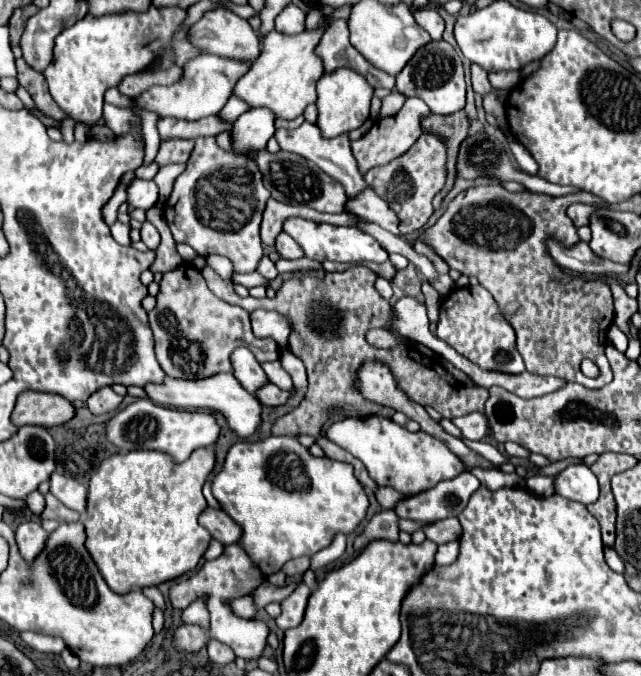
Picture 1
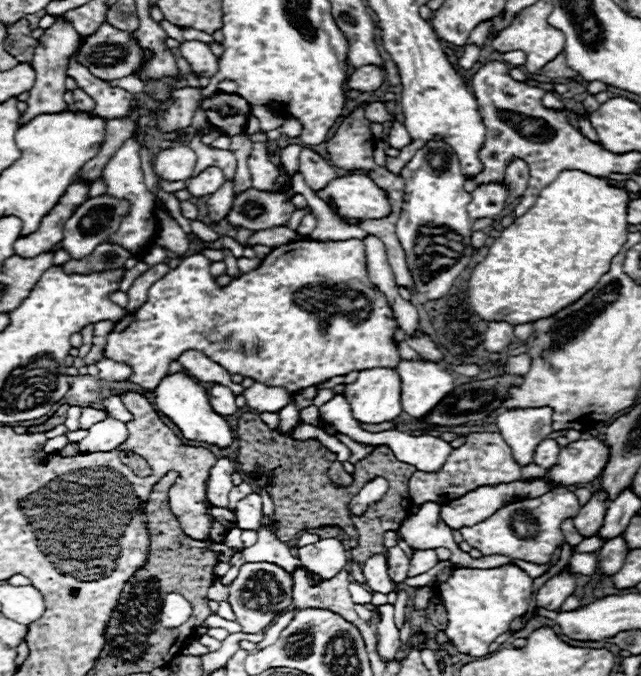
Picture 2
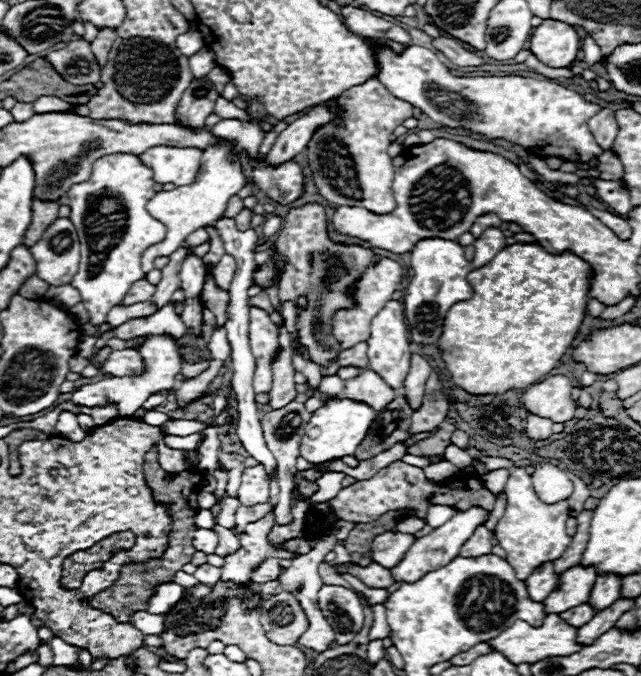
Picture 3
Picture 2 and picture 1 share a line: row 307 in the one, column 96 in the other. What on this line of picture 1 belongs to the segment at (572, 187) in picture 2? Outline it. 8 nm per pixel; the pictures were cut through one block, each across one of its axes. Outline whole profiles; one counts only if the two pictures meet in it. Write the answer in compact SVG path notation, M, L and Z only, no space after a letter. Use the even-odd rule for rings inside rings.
M200 448L186 462L172 462L160 452L126 452L106 458L90 478L88 504L82 524L86 528L86 550L98 566L102 578L116 594L128 594L136 588L160 586L194 570L208 548L210 536L198 524L198 514L206 508L202 486L214 468L214 450Z

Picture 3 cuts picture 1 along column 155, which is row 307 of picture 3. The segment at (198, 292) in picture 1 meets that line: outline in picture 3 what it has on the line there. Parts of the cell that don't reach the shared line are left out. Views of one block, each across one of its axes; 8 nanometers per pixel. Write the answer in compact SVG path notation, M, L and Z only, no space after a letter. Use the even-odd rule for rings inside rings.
M304 204L300 208L292 208L286 214L282 228L276 236L276 250L288 258L286 270L284 270L280 286L278 286L280 302L296 300L302 294L308 296L308 308L302 314L298 314L296 328L298 328L302 344L308 346L308 350L310 350L312 362L316 362L320 366L324 376L336 374L336 370L340 366L348 366L348 364L360 366L362 370L368 368L368 358L366 358L368 346L366 346L366 342L356 344L348 350L342 350L338 362L328 364L328 360L338 354L338 342L330 334L330 318L338 308L350 308L352 306L352 302L344 294L344 290L360 276L360 272L364 272L364 268L372 260L376 260L376 254L362 248L362 246L342 246L342 244L330 242L328 234L326 234L326 212L318 204ZM310 252L314 256L312 266L308 262Z

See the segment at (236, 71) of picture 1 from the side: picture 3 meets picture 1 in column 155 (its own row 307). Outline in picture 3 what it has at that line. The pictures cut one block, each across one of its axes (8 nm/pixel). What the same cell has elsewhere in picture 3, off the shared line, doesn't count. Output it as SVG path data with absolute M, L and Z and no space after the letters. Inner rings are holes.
M108 154L94 162L92 176L86 182L74 184L68 190L68 206L72 208L70 220L76 224L82 248L80 268L72 286L80 292L92 324L104 322L110 308L124 300L130 286L144 278L140 256L148 246L160 242L164 224L154 220L146 210L148 200L156 194L152 186L152 170L142 164L140 156Z

